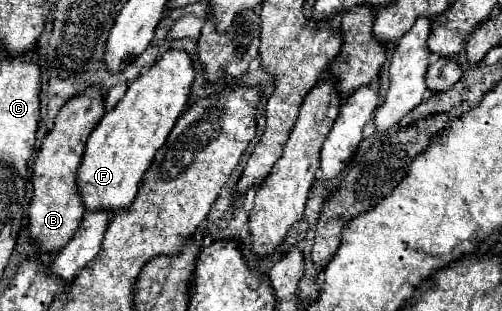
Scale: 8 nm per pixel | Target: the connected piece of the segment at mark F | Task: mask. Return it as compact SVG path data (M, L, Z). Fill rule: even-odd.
M171 48L129 84L113 110L105 112L87 140L83 164L77 174L79 194L89 212L97 208L113 212L129 208L155 152L165 144L171 128L185 110L193 80L195 68L191 56L185 50Z

